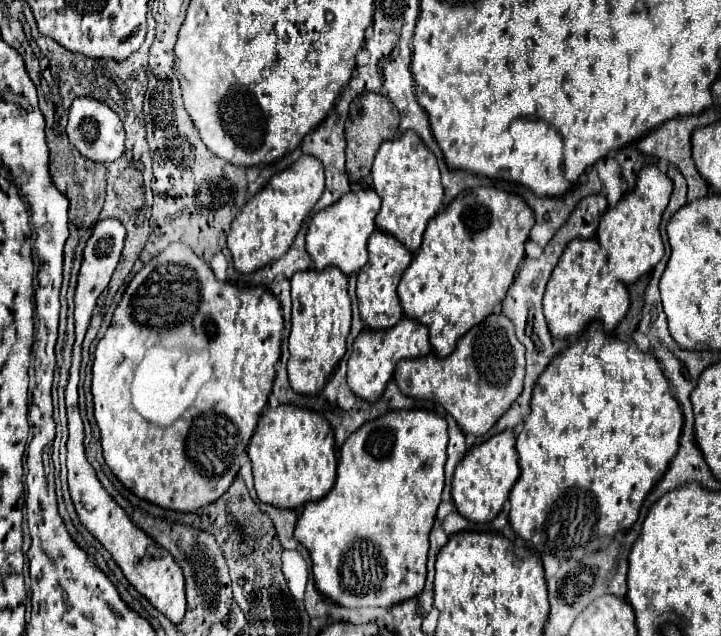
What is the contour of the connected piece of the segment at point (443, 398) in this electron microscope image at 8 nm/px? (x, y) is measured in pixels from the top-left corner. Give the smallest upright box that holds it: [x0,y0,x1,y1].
[394,314,524,436]

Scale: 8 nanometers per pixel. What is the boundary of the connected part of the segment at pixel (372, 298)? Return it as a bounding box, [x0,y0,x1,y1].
[356,230,412,330]

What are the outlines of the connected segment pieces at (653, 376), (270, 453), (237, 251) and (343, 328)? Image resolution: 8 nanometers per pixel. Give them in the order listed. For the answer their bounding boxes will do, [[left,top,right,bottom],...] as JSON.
[[508,322,684,560],[248,404,338,510],[228,156,324,272],[288,268,352,394]]

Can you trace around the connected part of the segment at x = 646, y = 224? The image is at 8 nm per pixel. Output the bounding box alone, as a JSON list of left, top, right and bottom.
[596,164,672,284]

